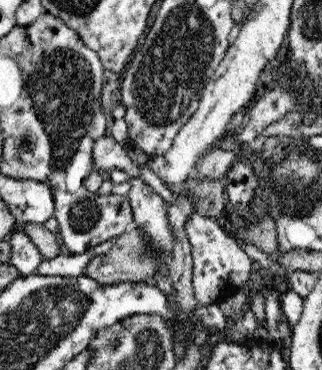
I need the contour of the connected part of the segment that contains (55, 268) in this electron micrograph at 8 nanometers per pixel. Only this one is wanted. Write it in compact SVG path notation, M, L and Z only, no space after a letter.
M109 239L96 245L90 252L80 254L69 254L43 260L34 271L37 275L61 277L79 277L85 274L85 267L95 255L107 253L112 246L113 240Z

